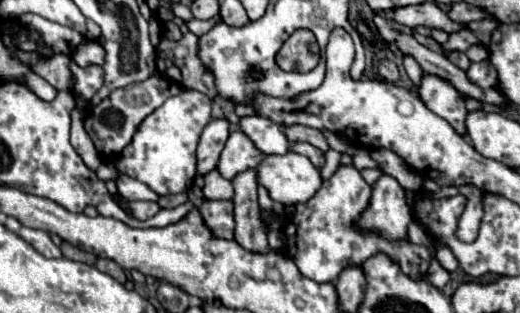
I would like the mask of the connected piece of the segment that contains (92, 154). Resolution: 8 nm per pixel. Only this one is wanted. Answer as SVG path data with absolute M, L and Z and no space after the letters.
M79 109L71 111L71 145L75 147L75 151L79 153L79 157L83 159L83 163L89 169L95 171L101 165L101 155L93 147L93 141L89 139L89 135L83 127L83 115Z

